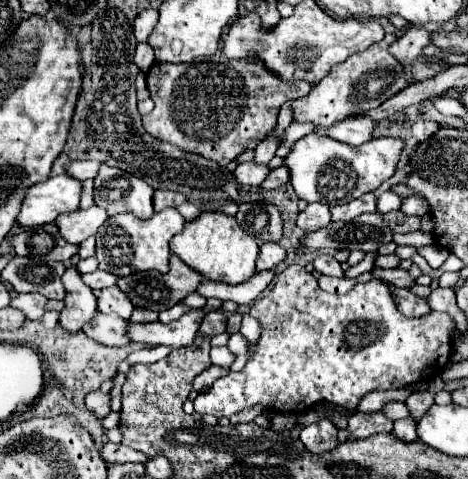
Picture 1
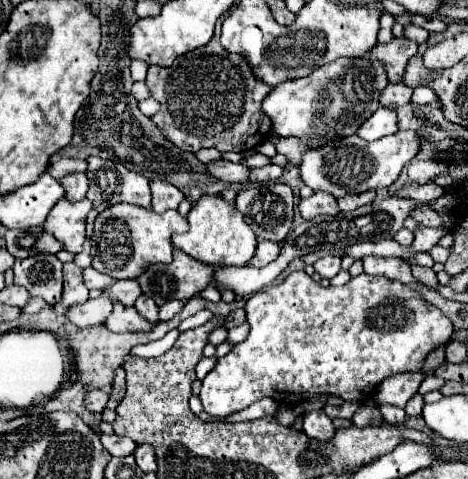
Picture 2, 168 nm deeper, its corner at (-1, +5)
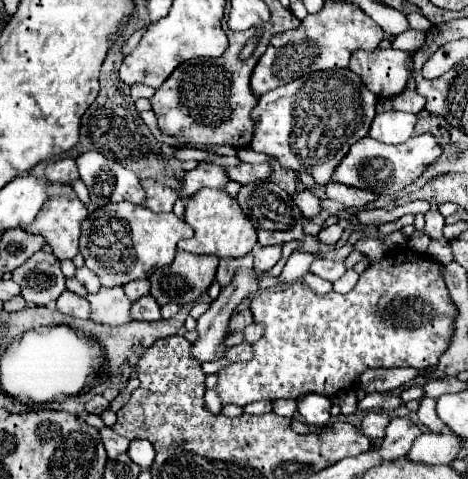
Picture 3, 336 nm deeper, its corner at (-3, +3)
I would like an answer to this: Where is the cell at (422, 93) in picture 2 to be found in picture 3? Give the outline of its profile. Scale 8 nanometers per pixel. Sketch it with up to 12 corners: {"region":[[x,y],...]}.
{"region":[[415,90],[395,96],[393,108],[419,114],[425,98]]}

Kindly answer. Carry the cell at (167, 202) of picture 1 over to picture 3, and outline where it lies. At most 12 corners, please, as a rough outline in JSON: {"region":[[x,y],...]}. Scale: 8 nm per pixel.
{"region":[[141,180],[145,206],[153,212],[171,212],[179,196],[155,180]]}

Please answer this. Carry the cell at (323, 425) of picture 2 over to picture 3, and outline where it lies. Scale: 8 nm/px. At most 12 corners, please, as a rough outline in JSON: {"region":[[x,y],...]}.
{"region":[[309,392],[297,400],[311,426],[329,422],[331,400]]}

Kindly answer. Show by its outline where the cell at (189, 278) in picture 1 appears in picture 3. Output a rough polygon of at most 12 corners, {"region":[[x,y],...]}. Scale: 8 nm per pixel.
{"region":[[179,250],[149,276],[159,306],[193,304],[215,280],[217,256]]}

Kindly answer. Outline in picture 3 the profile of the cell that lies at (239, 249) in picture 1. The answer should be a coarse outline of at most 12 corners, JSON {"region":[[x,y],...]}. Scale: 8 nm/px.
{"region":[[203,188],[185,204],[195,236],[179,250],[239,258],[257,230],[225,190]]}

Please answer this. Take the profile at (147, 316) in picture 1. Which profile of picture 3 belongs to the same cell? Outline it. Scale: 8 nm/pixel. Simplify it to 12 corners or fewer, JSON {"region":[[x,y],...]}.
{"region":[[153,296],[131,304],[133,320],[161,320]]}

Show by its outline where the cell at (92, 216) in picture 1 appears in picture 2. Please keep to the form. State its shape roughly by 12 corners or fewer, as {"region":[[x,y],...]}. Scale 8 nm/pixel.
{"region":[[63,198],[43,228],[79,254],[85,242],[85,220],[91,200]]}

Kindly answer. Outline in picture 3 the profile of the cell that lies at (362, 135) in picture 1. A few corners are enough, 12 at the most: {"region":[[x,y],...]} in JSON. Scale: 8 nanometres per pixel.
{"region":[[381,112],[369,136],[385,144],[407,142],[415,114]]}

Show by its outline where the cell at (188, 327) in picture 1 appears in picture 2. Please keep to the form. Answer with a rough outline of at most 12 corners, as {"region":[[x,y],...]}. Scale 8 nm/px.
{"region":[[113,302],[105,326],[111,332],[149,332],[147,322],[135,308]]}

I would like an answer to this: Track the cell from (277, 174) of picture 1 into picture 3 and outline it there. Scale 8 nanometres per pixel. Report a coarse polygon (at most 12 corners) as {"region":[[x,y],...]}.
{"region":[[269,164],[225,166],[229,180],[249,184],[271,174]]}

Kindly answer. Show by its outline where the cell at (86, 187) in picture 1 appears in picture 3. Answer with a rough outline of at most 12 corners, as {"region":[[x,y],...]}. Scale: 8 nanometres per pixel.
{"region":[[63,158],[45,168],[49,182],[71,184],[79,178],[73,158]]}

